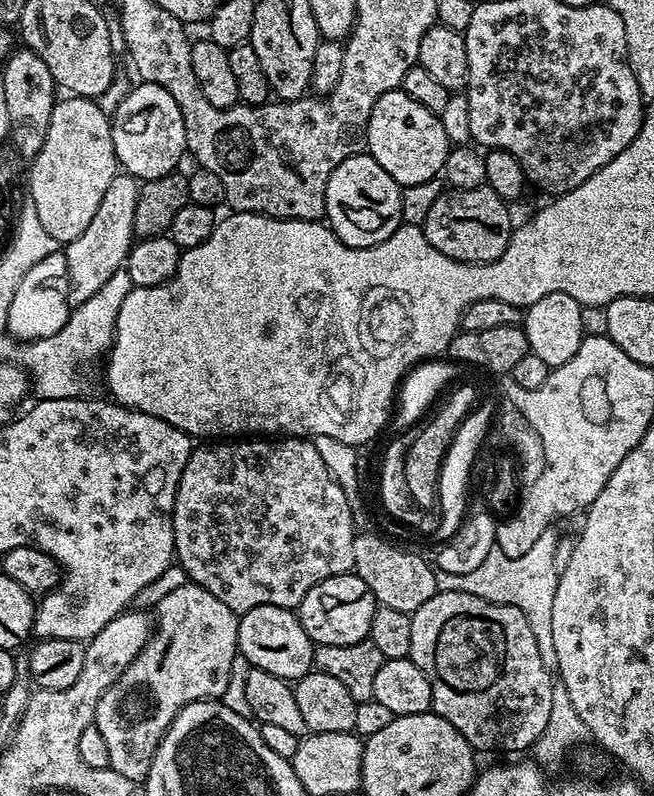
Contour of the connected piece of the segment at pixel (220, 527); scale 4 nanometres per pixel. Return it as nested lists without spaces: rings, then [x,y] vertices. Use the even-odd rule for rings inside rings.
[[[228,438],[223,442],[204,442],[193,447],[190,458],[186,462],[186,470],[182,470],[182,478],[178,482],[178,490],[174,498],[172,511],[172,529],[174,530],[175,563],[184,568],[187,579],[193,584],[202,586],[218,598],[218,602],[226,602],[230,610],[243,614],[258,606],[278,606],[279,608],[299,609],[302,598],[318,586],[326,578],[334,578],[343,572],[354,569],[354,538],[358,535],[357,521],[350,514],[350,502],[346,502],[346,494],[342,494],[342,486],[330,474],[326,462],[322,462],[322,454],[318,454],[315,443],[308,438]]]

